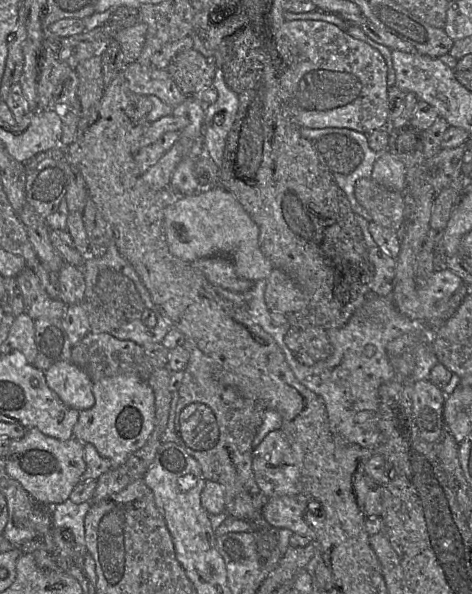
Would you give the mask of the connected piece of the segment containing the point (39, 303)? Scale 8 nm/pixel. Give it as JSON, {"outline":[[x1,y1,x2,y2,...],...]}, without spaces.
{"outline":[[25,267,17,276,17,283,24,299,24,312,34,321,39,318,63,319,68,305,47,294,33,269]]}

